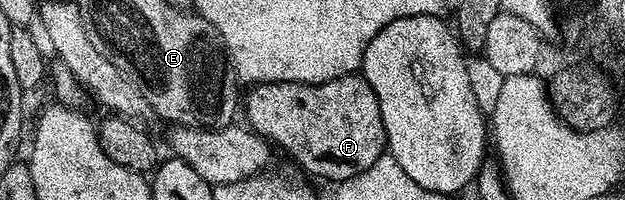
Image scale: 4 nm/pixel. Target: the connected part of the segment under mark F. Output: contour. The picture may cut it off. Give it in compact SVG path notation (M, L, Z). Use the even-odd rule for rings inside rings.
M350 75L350 119L342 115L342 109L336 113L336 105L346 101L348 107L348 89L330 87L330 107L322 111L322 99L318 86L293 81L279 81L254 85L247 90L248 98L243 98L242 113L248 116L247 124L253 133L263 137L277 150L285 149L302 168L316 177L325 177L331 183L339 183L366 171L386 153L384 124L378 119L379 107L376 97L368 97L364 85L356 85L356 75L352 83ZM356 103L360 109L356 109ZM360 113L360 115L356 115ZM376 113L376 115L372 115Z

